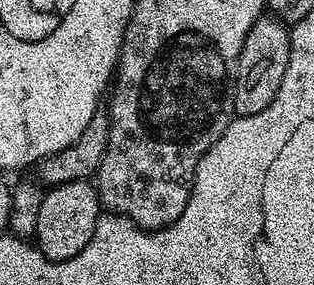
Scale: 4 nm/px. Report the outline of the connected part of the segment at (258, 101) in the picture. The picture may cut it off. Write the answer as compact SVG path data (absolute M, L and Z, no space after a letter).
M263 16L256 24L252 24L244 40L244 48L240 48L240 60L234 73L232 104L237 117L256 116L256 112L264 112L264 108L272 104L284 80L284 68L288 68L289 55L290 30L287 23L281 18Z

